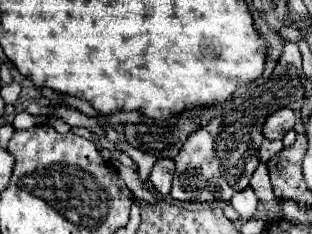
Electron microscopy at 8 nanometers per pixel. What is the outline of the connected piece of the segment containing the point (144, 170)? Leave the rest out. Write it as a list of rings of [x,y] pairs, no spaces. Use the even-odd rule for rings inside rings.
[[[118,141],[116,143],[116,149],[120,149],[122,153],[126,153],[128,157],[132,157],[138,165],[138,175],[142,181],[148,181],[148,175],[150,175],[150,169],[152,165],[156,163],[156,157],[148,155],[148,153],[142,153],[140,149],[134,149],[132,145],[126,145],[126,141]]]

